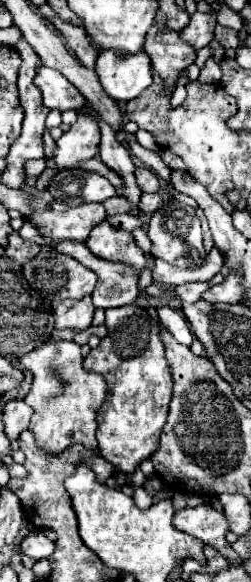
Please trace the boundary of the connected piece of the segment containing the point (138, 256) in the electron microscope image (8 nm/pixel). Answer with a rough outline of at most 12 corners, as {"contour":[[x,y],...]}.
{"contour":[[109,220],[95,226],[87,246],[99,258],[137,270],[147,264],[133,234]]}

